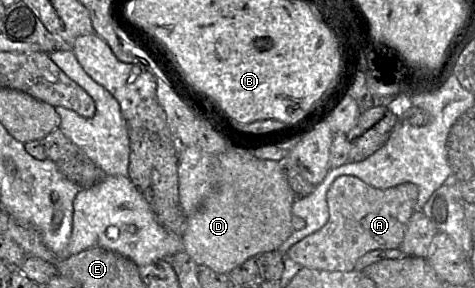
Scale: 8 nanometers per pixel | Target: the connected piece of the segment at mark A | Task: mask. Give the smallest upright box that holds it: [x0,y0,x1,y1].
[286,176,418,271]

